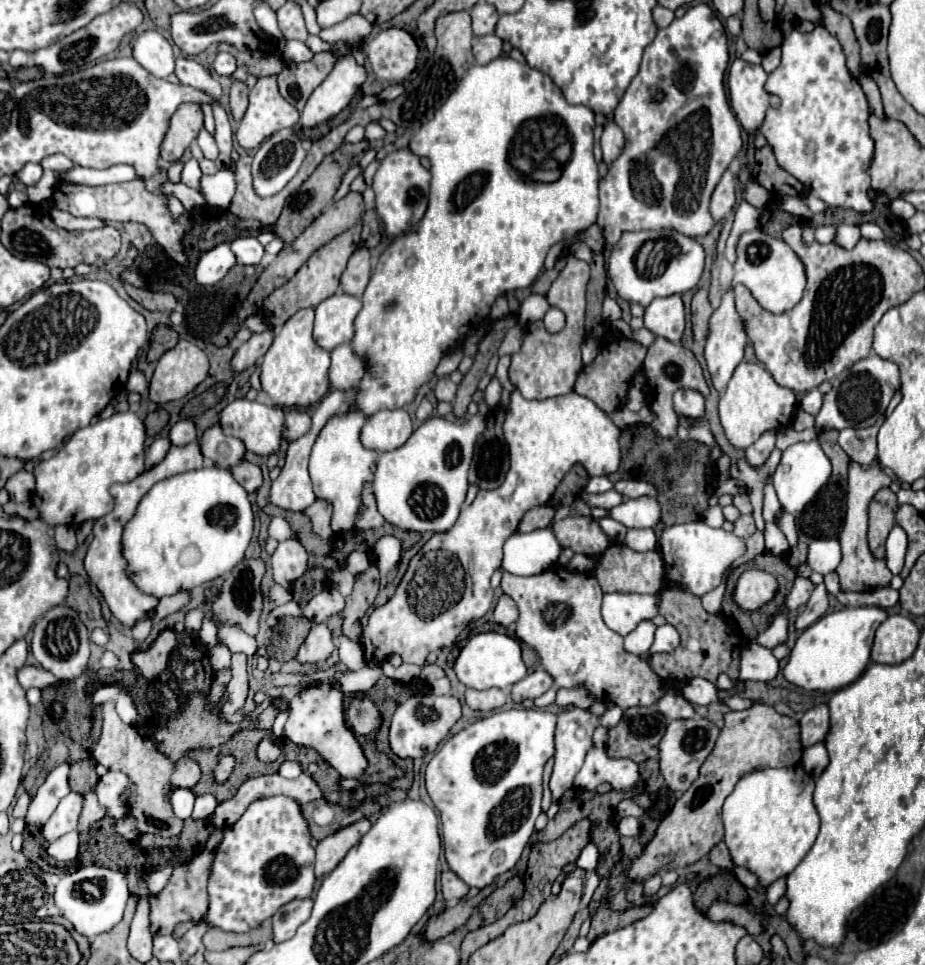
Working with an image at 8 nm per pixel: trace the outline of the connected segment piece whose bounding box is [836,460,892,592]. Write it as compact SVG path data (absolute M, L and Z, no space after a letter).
M874 460L874 464L870 468L862 468L862 464L858 462L850 462L847 479L847 511L846 520L844 520L844 528L840 532L840 546L842 546L842 562L836 568L836 574L840 576L840 584L842 590L852 590L852 592L864 592L864 590L874 590L878 586L888 586L888 582L892 580L892 572L886 566L886 560L876 560L872 556L872 552L868 550L868 538L866 538L866 530L868 530L868 504L874 498L874 494L884 488L890 486L892 478L882 472L882 466L878 460Z

